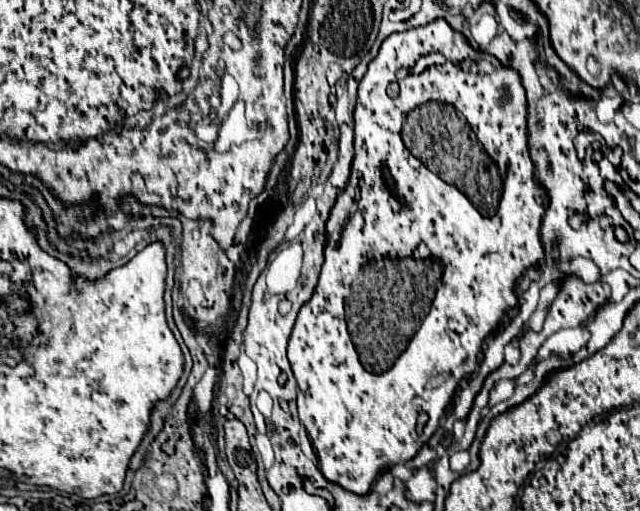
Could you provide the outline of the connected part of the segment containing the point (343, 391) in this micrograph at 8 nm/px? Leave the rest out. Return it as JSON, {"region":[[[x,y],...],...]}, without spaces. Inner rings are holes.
{"region":[[[436,19],[424,27],[392,33],[390,37],[386,37],[380,53],[370,61],[368,71],[358,85],[358,103],[354,109],[356,155],[352,165],[356,177],[352,177],[354,185],[350,187],[360,187],[360,199],[352,197],[352,205],[356,201],[354,213],[342,209],[340,213],[334,211],[334,215],[340,217],[332,215],[328,219],[328,241],[320,281],[312,299],[300,309],[288,341],[288,359],[298,381],[298,415],[316,451],[318,467],[330,483],[340,485],[354,495],[368,495],[380,473],[392,469],[396,463],[406,463],[416,457],[420,447],[436,431],[438,421],[450,405],[460,381],[476,371],[478,353],[484,339],[500,325],[502,317],[516,307],[516,283],[528,267],[544,265],[544,245],[540,239],[544,207],[536,203],[536,193],[540,185],[534,179],[534,163],[528,153],[526,107],[526,91],[522,87],[518,71],[512,67],[504,67],[490,53],[472,49],[468,39],[462,33],[454,31],[444,19]],[[398,71],[400,95],[392,99],[386,95],[386,89],[390,81],[398,81]],[[428,101],[442,101],[454,105],[468,119],[486,153],[496,161],[504,179],[504,193],[498,211],[492,217],[484,217],[470,203],[470,199],[466,199],[466,195],[462,195],[456,187],[446,185],[438,175],[418,163],[418,159],[404,147],[400,139],[400,129],[406,115],[410,113],[410,109]],[[380,257],[436,257],[444,263],[444,275],[442,285],[432,301],[430,313],[410,341],[410,347],[402,353],[402,359],[394,363],[394,371],[386,371],[382,379],[374,379],[374,375],[366,375],[366,371],[358,367],[358,355],[354,355],[354,347],[350,347],[350,335],[344,319],[344,303],[350,295],[350,279],[358,275],[358,267],[362,267],[362,263],[366,263],[368,259]],[[422,411],[430,419],[418,435],[416,417]]]}

